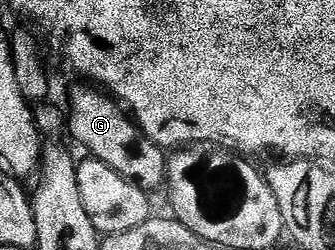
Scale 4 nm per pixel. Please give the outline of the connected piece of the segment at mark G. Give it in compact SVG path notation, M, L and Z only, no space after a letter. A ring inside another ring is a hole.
M79 84L71 90L71 110L69 108L69 134L72 134L81 145L87 149L86 153L92 158L101 160L113 168L125 180L137 184L148 192L164 189L167 182L167 172L169 169L169 158L164 147L158 146L153 140L149 140L142 130L135 125L130 113L112 95L96 88L91 84Z

